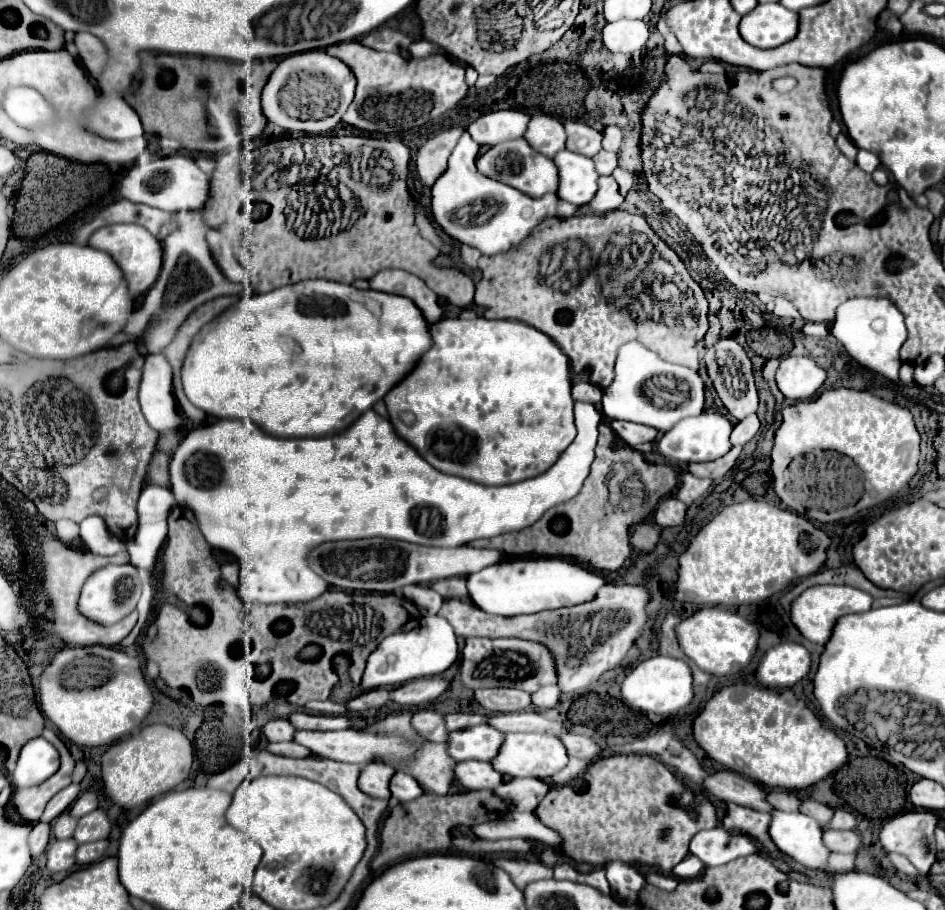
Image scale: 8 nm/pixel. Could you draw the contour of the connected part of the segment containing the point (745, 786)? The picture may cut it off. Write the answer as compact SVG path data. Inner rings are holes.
M719 770L715 774L709 774L703 784L705 792L713 794L717 800L735 802L741 806L749 806L761 812L771 812L773 808L765 800L765 790L759 788L753 780L731 772L731 770Z

